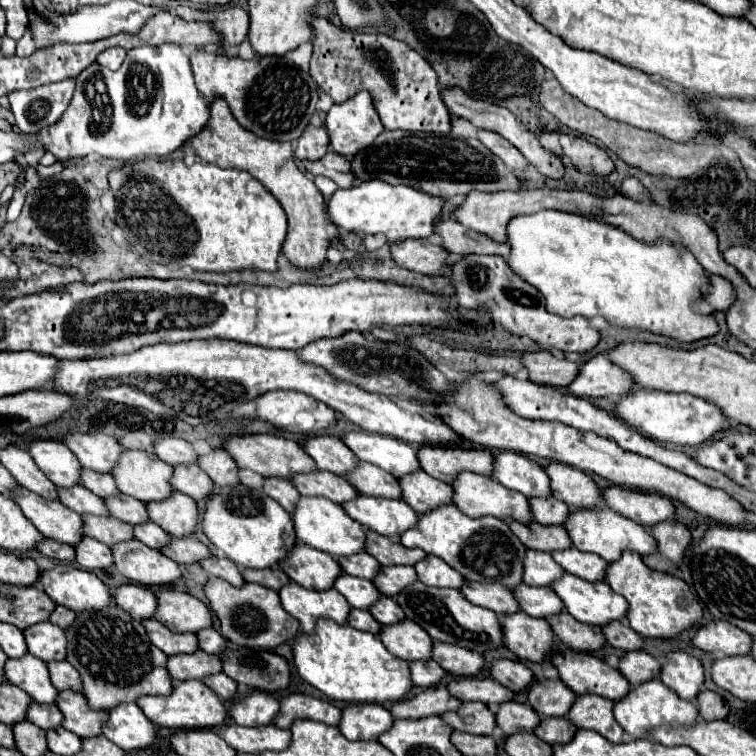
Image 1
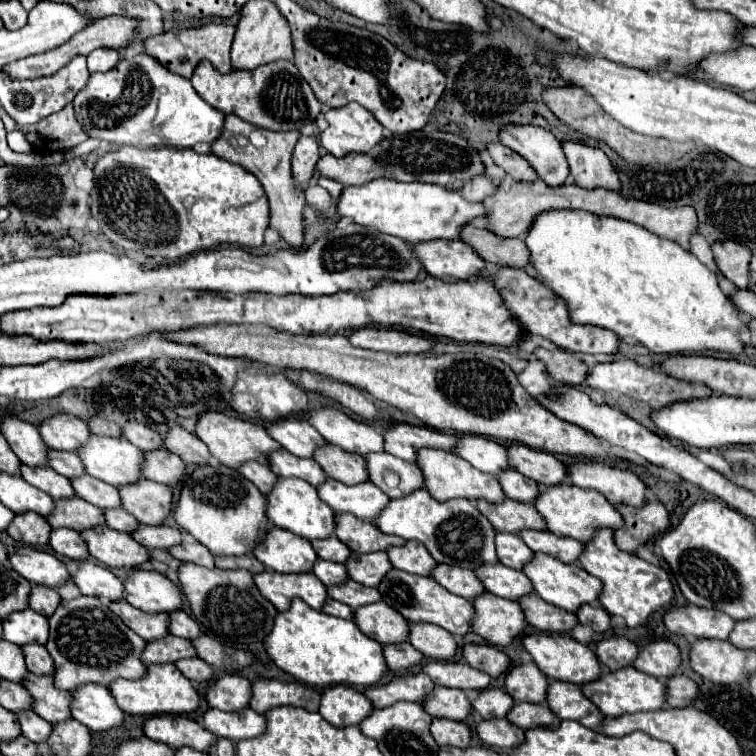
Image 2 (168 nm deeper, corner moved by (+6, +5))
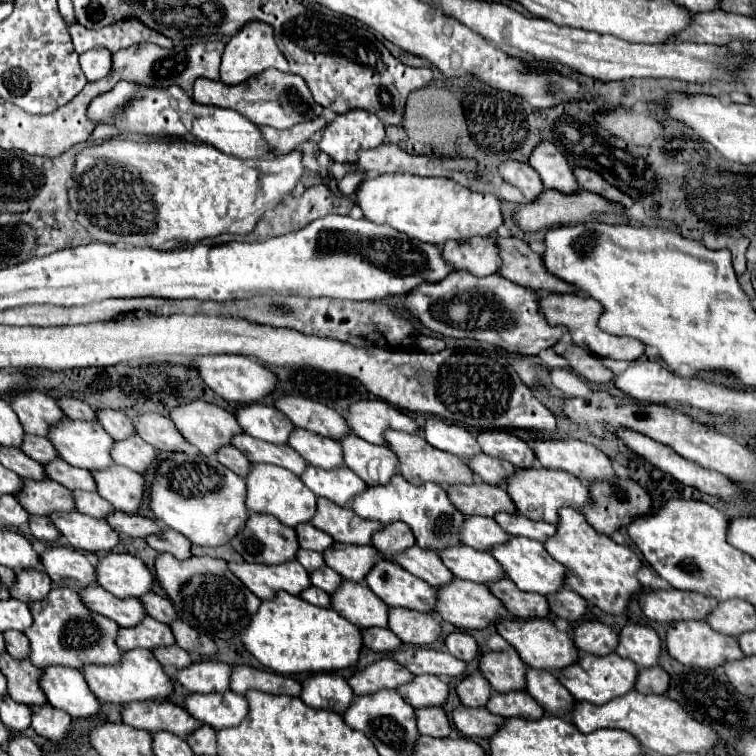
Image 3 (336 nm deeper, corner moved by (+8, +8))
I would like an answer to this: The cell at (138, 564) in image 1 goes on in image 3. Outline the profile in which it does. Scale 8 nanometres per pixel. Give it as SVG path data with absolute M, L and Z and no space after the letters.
M57 512L49 520L59 534L75 550L85 552L111 552L119 544L119 534L105 522L81 512Z

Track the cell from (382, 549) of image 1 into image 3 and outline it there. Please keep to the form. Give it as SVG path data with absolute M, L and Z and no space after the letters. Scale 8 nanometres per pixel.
M317 498L317 514L311 522L315 528L327 532L335 542L343 544L369 544L371 534L381 530L381 522L365 520L347 506L337 506L325 498Z

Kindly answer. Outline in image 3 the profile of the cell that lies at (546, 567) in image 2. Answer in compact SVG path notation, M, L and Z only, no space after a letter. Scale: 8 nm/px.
M511 536L507 542L497 544L489 550L489 554L499 562L499 566L503 568L505 576L509 580L513 580L517 584L519 590L525 592L537 592L537 594L551 594L557 592L561 588L565 588L565 568L561 564L557 564L557 560L553 560L541 542L537 540L529 540L529 538L521 538L521 536Z

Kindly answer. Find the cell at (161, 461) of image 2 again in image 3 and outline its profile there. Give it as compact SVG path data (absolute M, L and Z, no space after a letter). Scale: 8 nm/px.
M139 436L117 440L111 448L111 458L115 464L127 466L135 472L145 472L151 466L157 466L157 450L145 444Z

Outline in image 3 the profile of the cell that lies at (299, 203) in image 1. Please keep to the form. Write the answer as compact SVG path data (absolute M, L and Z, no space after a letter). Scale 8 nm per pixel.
M319 116L313 122L297 124L289 130L275 130L275 128L269 128L269 126L263 126L261 130L265 134L265 140L277 150L277 158L279 158L279 156L287 154L289 150L299 148L303 142L307 142L315 132L323 130L327 124L329 124L329 120L325 116Z

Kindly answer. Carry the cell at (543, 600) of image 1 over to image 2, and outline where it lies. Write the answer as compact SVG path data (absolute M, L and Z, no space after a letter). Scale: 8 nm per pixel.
M501 563L483 565L475 573L483 581L483 585L489 593L503 597L503 599L519 601L521 597L531 595L535 591L535 589L531 589L531 581L527 581L527 575L523 571L515 571Z

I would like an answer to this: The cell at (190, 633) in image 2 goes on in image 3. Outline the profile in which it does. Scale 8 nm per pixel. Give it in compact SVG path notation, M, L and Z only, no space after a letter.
M149 592L149 594L145 594L145 598L139 598L139 600L145 606L145 614L149 614L151 618L155 618L159 622L169 624L169 622L173 622L177 618L171 602L167 598L163 598L163 596L157 596L155 592Z

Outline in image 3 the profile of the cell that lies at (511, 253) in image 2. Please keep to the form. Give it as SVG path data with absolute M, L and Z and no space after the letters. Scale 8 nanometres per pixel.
M499 238L499 250L503 260L499 274L503 278L539 292L553 292L553 294L577 292L575 286L569 286L565 280L549 274L545 270L543 258L535 254L527 246L527 242L519 238Z

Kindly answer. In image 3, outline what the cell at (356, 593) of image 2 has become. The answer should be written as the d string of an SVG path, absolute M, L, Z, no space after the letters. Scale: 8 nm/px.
M327 566L321 568L321 570L313 570L313 572L309 572L309 580L311 580L313 586L325 590L327 594L331 594L331 592L343 582L343 578L341 578L335 570L331 570L331 568L327 568Z

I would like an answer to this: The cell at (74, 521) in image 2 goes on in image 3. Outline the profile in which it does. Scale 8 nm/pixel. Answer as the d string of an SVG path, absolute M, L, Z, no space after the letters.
M45 478L45 480L23 480L21 494L15 494L21 506L29 514L47 516L51 512L71 512L75 508L73 498L65 486Z

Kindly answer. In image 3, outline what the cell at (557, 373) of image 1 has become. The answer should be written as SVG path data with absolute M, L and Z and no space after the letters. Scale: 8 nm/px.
M575 346L575 354L567 356L567 360L571 362L571 368L583 376L585 380L589 382L595 382L595 384L605 384L605 382L611 382L613 380L613 372L609 368L603 366L601 358L595 356L593 352L589 352L587 348L581 348L581 346Z

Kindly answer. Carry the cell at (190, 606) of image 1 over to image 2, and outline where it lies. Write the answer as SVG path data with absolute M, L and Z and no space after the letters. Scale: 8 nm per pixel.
M135 569L125 579L125 599L145 613L175 613L183 607L181 589L157 571Z

